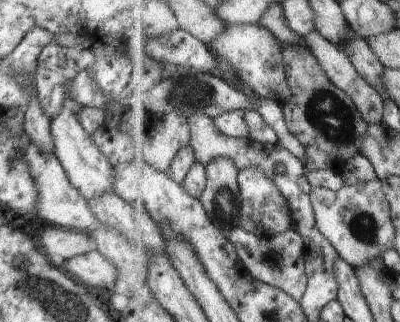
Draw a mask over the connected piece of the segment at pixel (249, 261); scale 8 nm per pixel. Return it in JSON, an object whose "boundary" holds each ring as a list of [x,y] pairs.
{"boundary":[[[240,226],[228,231],[227,235],[237,245],[241,260],[255,278],[283,289],[300,302],[304,299],[310,283],[307,270],[308,247],[304,236],[297,229],[293,227],[283,234],[260,237]]]}

